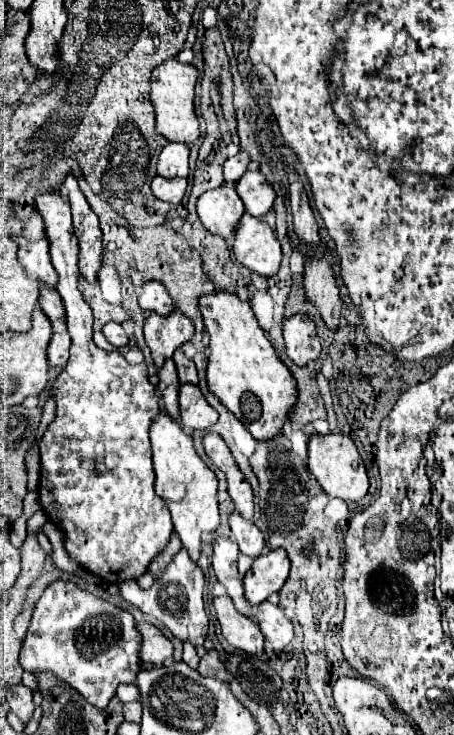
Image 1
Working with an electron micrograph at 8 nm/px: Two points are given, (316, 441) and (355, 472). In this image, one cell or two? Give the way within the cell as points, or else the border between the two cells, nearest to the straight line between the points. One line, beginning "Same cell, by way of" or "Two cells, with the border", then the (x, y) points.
Same cell, by way of (353, 472)

